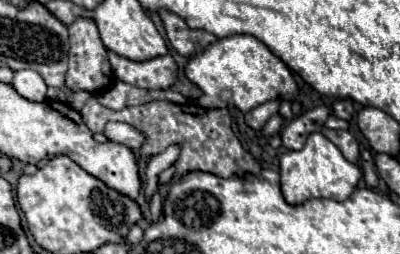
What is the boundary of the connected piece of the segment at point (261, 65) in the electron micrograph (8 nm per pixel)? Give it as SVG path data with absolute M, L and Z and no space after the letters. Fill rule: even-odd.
M234 34L222 38L210 44L204 52L192 56L186 66L186 76L204 92L201 106L208 109L226 108L231 92L234 106L240 112L248 112L268 100L292 102L300 90L288 66L276 54L272 54L264 42L248 34ZM224 90L228 90L228 99L221 98Z

